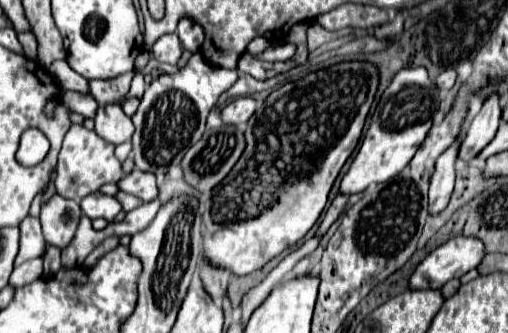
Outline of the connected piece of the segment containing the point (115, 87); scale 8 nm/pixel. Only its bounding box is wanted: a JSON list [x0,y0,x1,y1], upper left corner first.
[90,72,134,106]

